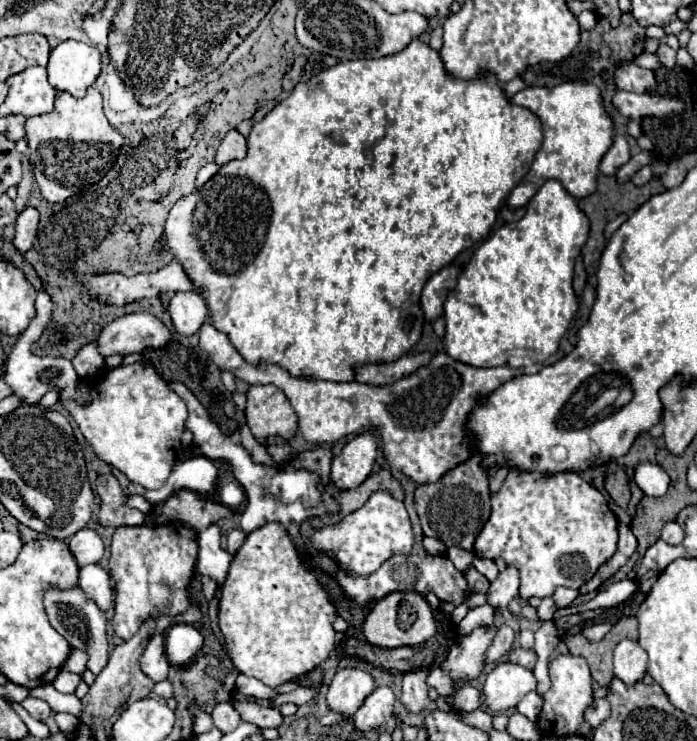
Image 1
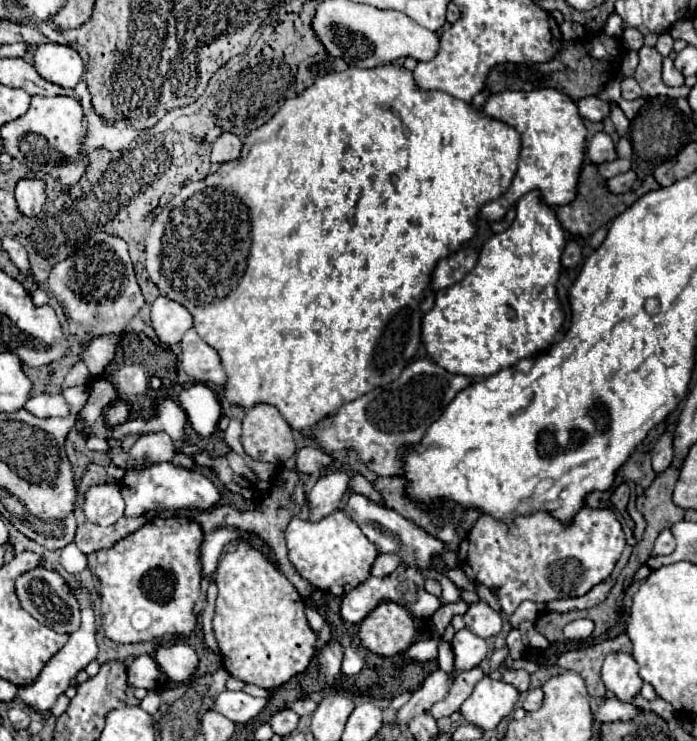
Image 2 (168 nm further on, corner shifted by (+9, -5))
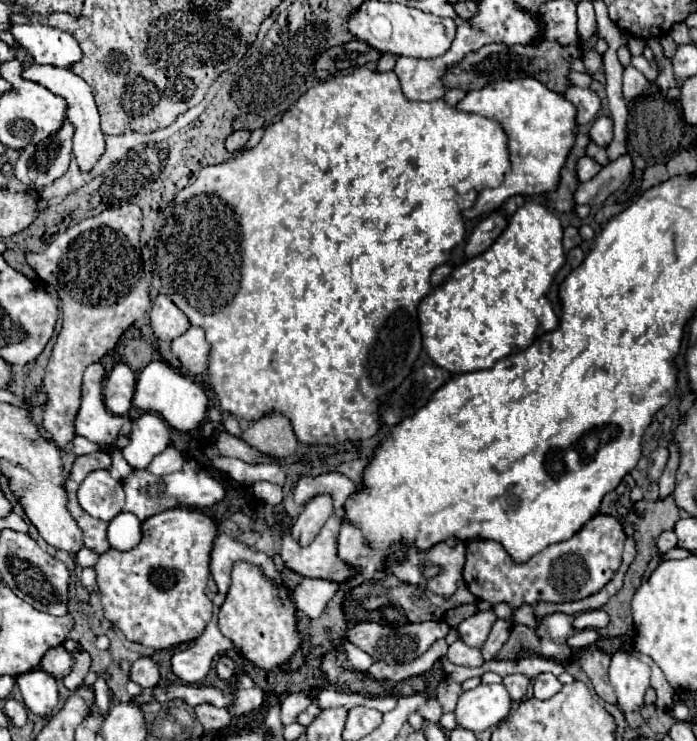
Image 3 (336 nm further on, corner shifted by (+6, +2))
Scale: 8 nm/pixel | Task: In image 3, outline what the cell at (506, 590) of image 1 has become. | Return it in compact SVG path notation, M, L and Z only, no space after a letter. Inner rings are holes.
M480 611L474 617L464 619L456 629L458 637L468 645L468 647L482 647L484 641L488 639L490 627L494 625L496 615L492 611Z

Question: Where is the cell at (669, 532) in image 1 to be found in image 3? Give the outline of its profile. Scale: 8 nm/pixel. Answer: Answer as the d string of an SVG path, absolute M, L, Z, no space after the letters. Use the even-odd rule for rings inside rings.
M664 531L662 535L660 535L660 539L658 539L658 549L660 549L660 553L666 553L666 551L670 551L672 547L676 547L676 533L674 531Z

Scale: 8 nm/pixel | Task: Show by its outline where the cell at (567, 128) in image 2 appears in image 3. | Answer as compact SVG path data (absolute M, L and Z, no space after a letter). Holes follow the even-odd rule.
M526 77L514 81L494 81L482 89L468 91L456 109L498 121L508 137L508 155L512 165L510 177L506 177L498 187L482 189L474 205L462 211L466 219L494 213L512 195L540 195L556 189L560 169L574 145L572 131L576 127L576 107L570 101L566 101L560 93L550 91L538 79Z

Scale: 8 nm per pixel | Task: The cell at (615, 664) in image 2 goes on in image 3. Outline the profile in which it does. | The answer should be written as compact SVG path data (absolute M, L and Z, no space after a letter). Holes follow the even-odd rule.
M618 651L610 663L610 683L624 713L638 711L650 687L650 667L626 651Z

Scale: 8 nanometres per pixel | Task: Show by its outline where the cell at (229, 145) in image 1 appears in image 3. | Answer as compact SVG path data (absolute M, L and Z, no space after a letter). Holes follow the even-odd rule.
M234 131L228 139L226 139L226 149L230 153L238 153L246 147L246 141L250 139L250 133L248 131Z

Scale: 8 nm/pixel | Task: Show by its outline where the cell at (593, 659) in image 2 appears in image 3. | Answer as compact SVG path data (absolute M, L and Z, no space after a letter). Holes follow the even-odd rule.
M582 651L578 655L578 663L582 665L582 669L586 671L586 675L590 677L594 691L598 693L598 697L602 697L606 703L616 703L614 699L614 689L610 687L608 681L608 665L610 665L610 657L602 651Z

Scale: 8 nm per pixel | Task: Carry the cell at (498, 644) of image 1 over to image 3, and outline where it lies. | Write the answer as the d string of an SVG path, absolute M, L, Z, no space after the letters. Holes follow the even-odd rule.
M428 699L422 707L418 707L416 711L418 715L422 715L426 721L432 721L432 723L438 723L440 717L442 717L442 707L436 699Z

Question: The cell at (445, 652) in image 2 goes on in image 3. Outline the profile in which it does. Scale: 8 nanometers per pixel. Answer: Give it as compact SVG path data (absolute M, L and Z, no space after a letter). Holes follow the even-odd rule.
M446 679L446 681L442 681L442 683L438 685L436 699L442 703L442 711L444 711L444 713L454 711L460 693L462 693L460 683L454 683L454 681L450 681L450 679Z

